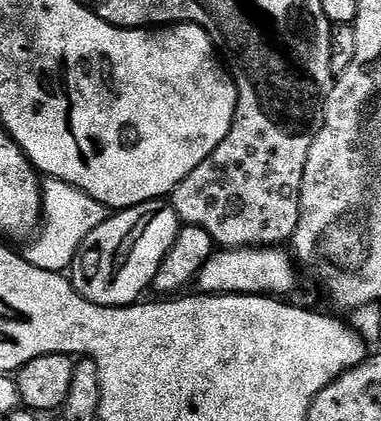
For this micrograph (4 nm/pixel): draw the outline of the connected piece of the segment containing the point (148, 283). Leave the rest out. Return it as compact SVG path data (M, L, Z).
M167 199L151 200L142 202L138 206L113 211L108 219L102 222L102 226L91 232L86 242L82 242L82 246L76 251L70 269L72 284L76 287L73 289L82 298L107 308L121 308L127 304L137 303L143 297L140 295L152 288L154 278L158 274L158 266L162 266L168 253L170 243L168 216L170 217L170 204Z

